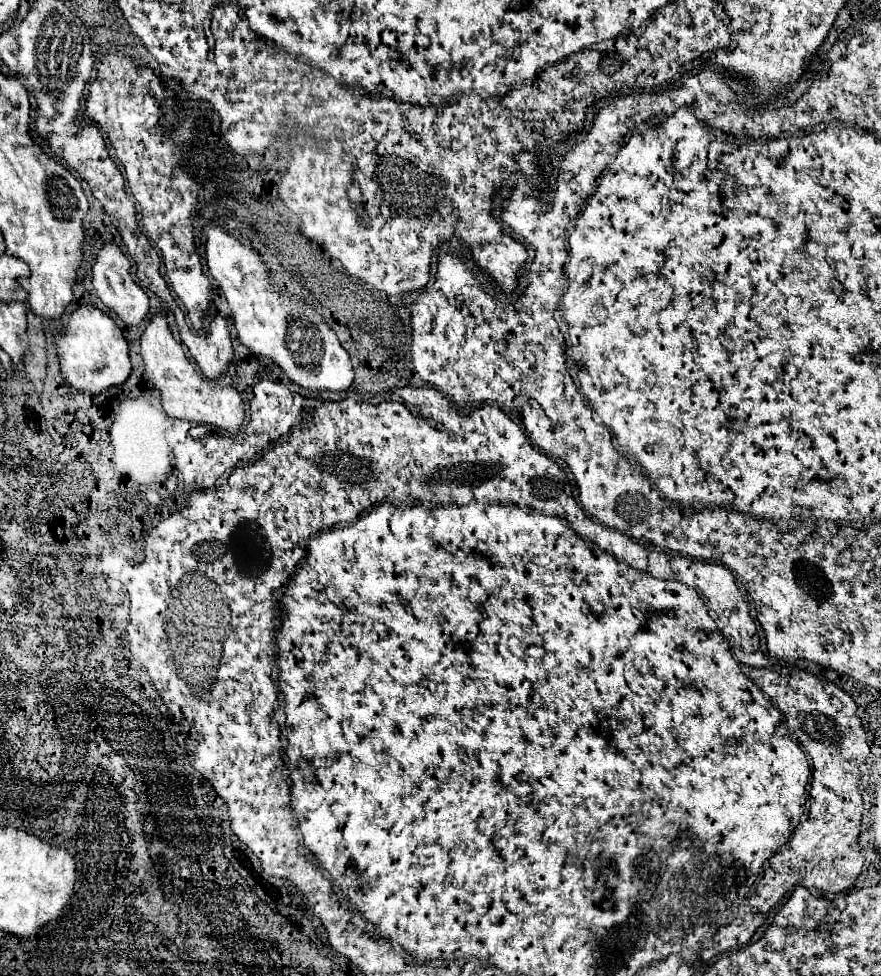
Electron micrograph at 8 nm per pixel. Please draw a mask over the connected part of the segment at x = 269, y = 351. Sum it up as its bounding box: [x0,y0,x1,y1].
[203,226,355,392]

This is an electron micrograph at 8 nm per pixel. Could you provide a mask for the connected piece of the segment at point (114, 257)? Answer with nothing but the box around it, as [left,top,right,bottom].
[93,244,149,326]

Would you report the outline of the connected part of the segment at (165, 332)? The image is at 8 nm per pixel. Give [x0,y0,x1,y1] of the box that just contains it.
[141,314,245,432]

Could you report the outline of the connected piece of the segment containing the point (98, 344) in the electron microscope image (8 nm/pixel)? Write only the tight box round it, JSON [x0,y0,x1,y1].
[53,304,131,394]

